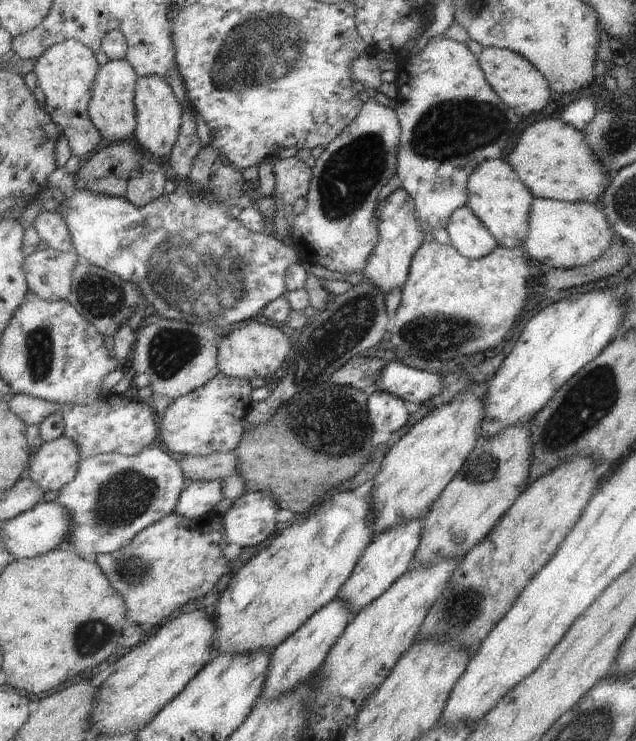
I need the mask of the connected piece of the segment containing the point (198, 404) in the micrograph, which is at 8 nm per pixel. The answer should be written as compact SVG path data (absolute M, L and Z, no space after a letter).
M217 374L205 386L175 399L160 421L160 431L173 454L205 457L239 448L245 428L245 416L253 401L251 382Z

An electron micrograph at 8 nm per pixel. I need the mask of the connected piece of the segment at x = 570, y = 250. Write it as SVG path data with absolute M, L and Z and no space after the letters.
M535 197L533 212L529 216L529 232L522 251L547 269L568 269L587 266L599 260L601 254L611 248L614 240L611 224L601 207L591 203L575 204Z

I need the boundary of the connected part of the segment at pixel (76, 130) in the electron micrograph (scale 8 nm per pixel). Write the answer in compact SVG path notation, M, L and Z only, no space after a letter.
M66 40L44 52L32 69L43 111L47 112L62 130L72 156L91 156L104 145L103 137L89 114L89 102L93 100L93 84L101 68L101 64L97 64L95 54L91 48L78 40Z

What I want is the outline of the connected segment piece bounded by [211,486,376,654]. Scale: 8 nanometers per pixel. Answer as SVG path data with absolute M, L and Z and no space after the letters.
M370 486L353 492L334 492L302 524L292 524L275 534L271 544L245 563L235 574L227 592L211 607L217 634L215 648L227 652L273 652L279 644L293 636L314 614L336 599L341 588L351 578L357 563L374 540L373 522L376 515L371 504Z

